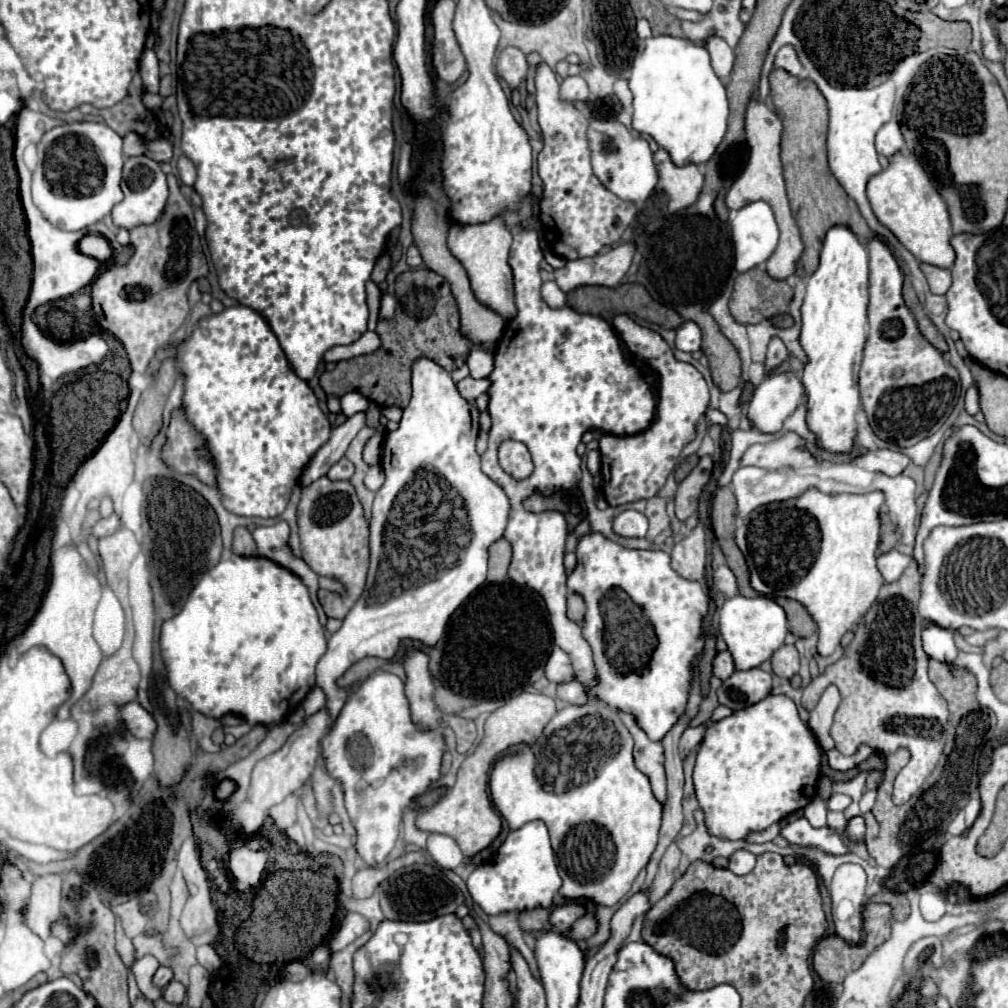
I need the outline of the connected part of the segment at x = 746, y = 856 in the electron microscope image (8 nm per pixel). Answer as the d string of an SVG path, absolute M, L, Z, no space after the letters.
M739 849L729 857L729 871L733 871L735 875L747 875L751 869L755 867L755 855L751 851Z

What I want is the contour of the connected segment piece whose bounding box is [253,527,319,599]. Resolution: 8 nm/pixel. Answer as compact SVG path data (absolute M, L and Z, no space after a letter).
M257 527L253 531L253 539L257 543L257 553L261 557L267 557L275 563L279 563L281 567L293 571L295 575L299 575L305 585L311 591L311 597L315 599L317 595L317 575L305 565L303 559L293 555L293 549L289 547L289 527Z

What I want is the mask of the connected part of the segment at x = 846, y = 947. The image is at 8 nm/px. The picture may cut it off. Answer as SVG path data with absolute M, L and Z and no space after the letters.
M837 935L823 937L813 955L813 969L825 983L843 983L849 971L865 961L865 953L859 945L845 943Z

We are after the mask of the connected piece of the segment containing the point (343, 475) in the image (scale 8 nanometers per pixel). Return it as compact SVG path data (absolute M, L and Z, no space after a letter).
M339 459L329 471L327 471L327 477L329 479L349 479L353 475L353 463L349 459Z

